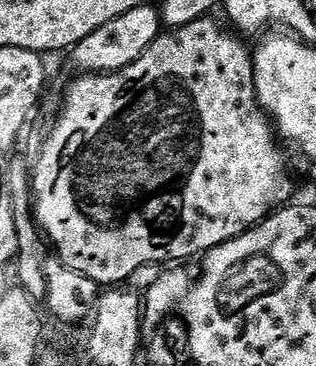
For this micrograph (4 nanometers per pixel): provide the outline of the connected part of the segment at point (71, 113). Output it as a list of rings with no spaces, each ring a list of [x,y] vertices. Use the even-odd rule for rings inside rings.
[[[207,17],[183,27],[167,30],[159,34],[158,39],[152,41],[148,49],[144,49],[140,58],[132,61],[132,65],[104,75],[79,74],[78,80],[67,89],[62,112],[59,113],[54,128],[45,132],[42,152],[33,160],[32,194],[34,218],[38,220],[39,228],[52,244],[53,250],[54,247],[58,250],[55,251],[57,258],[61,259],[64,265],[71,267],[75,276],[83,280],[91,279],[99,285],[125,284],[129,275],[145,263],[166,265],[169,264],[169,259],[186,261],[182,259],[190,259],[193,255],[201,257],[213,247],[240,237],[275,209],[291,202],[290,194],[294,191],[294,183],[286,176],[286,163],[282,160],[283,148],[272,126],[272,120],[258,104],[251,48],[246,48],[233,30],[223,27],[214,17]]]

